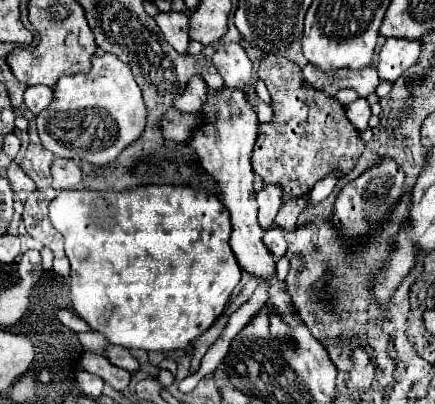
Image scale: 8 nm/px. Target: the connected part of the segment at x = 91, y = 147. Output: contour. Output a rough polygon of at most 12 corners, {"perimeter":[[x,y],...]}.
{"perimeter":[[95,54],[37,116],[59,158],[113,162],[145,128],[131,70]]}

